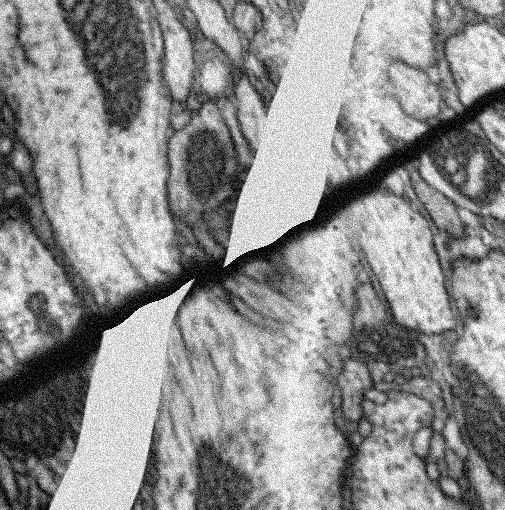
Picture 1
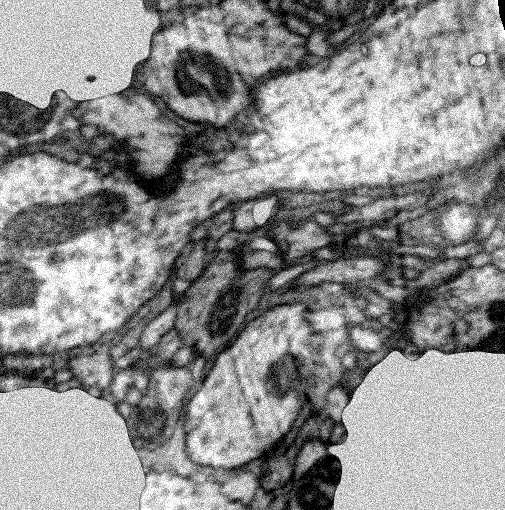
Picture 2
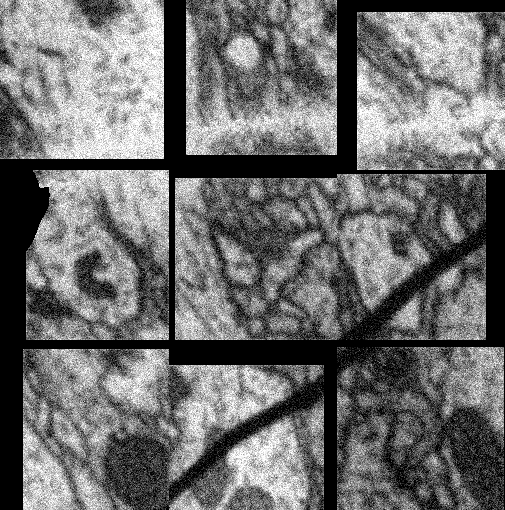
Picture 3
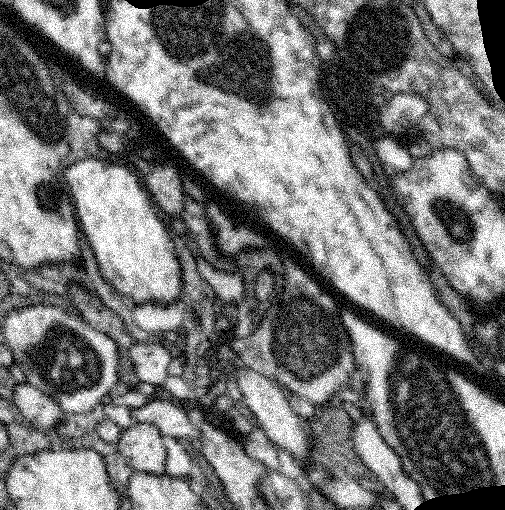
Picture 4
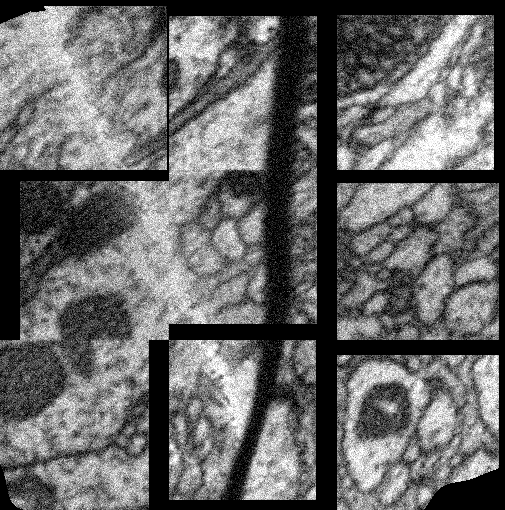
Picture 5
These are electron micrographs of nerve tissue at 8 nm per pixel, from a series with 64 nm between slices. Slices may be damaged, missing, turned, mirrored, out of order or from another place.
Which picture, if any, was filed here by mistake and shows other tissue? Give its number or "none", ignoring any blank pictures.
none

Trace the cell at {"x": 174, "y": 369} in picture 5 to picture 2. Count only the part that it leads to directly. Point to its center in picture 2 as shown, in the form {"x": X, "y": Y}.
{"x": 98, "y": 370}

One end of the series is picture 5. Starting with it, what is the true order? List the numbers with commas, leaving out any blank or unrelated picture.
5, 4, 1, 3, 2

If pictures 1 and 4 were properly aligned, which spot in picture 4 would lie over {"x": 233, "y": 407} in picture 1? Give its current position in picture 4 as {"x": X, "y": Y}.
{"x": 234, "y": 133}

